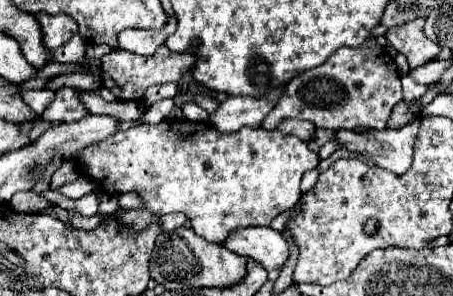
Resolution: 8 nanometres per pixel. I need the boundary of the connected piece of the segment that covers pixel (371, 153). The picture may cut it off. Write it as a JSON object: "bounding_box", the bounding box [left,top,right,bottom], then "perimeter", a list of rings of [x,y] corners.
{"bounding_box":[337,120,419,174],"perimeter":[[[413,120],[397,130],[367,130],[363,134],[357,134],[355,130],[339,130],[337,140],[343,148],[373,158],[379,168],[393,174],[403,174],[413,162],[413,142],[417,128],[419,120]]]}

